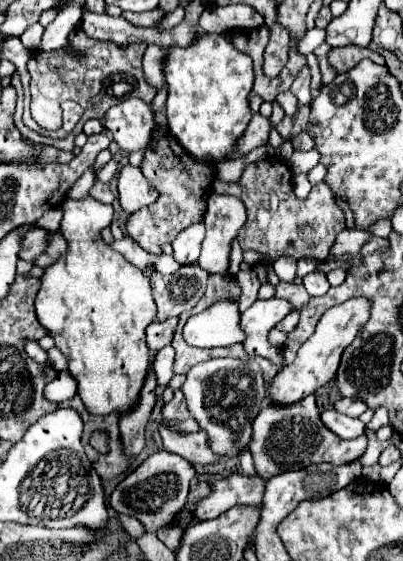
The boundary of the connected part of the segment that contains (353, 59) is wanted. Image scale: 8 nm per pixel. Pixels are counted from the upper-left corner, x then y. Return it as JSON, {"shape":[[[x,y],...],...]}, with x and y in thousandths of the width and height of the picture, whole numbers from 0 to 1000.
{"shape":[[[864,80],[844,86],[826,86],[811,98],[814,111],[836,132],[849,132],[866,123],[876,123],[896,105],[921,105],[935,116],[955,116],[950,98],[940,98],[935,91],[921,91],[916,84],[896,84],[883,80]]]}

